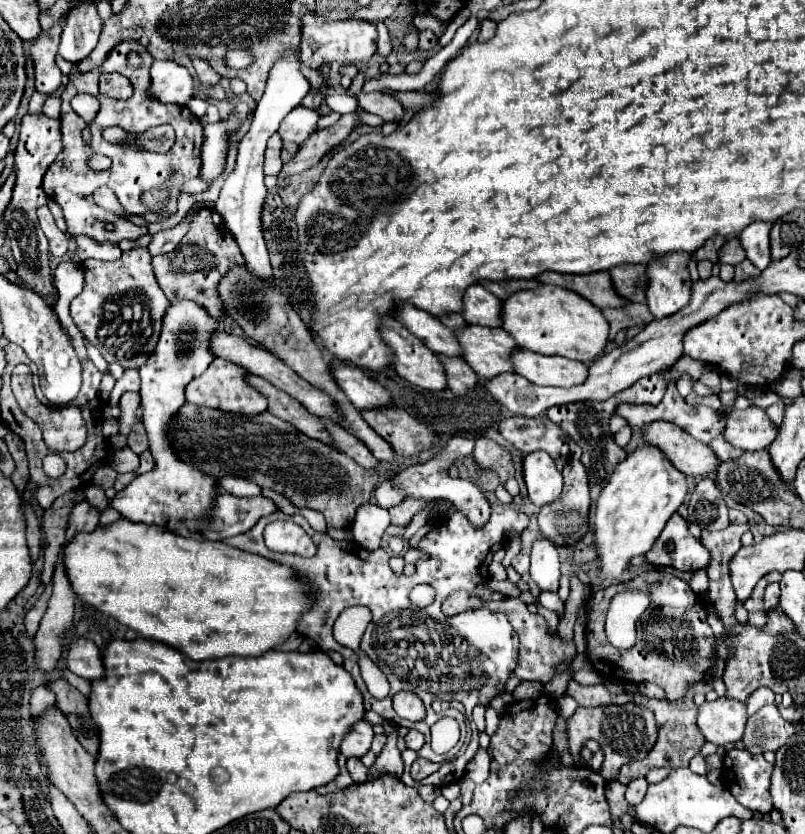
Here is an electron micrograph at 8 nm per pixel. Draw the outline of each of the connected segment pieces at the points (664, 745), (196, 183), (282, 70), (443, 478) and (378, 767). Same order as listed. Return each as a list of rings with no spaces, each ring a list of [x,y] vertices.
[[[706,679],[706,681],[702,681],[702,683],[696,683],[696,685],[688,691],[688,695],[686,695],[684,699],[680,699],[680,701],[658,701],[658,699],[648,698],[639,692],[636,683],[624,683],[624,688],[625,691],[633,692],[636,705],[643,709],[654,711],[656,723],[658,723],[658,741],[656,741],[654,749],[650,751],[650,755],[646,755],[646,759],[634,761],[634,763],[626,763],[626,767],[620,769],[620,783],[628,785],[630,781],[634,781],[634,779],[638,779],[638,777],[646,777],[646,773],[648,773],[652,767],[670,767],[670,769],[688,767],[690,759],[692,759],[696,753],[700,753],[702,745],[706,743],[704,735],[700,733],[700,729],[698,729],[698,725],[696,725],[698,707],[694,705],[692,697],[696,695],[696,691],[712,691],[712,681]]]
[[[194,177],[194,179],[186,181],[186,183],[180,187],[180,193],[190,193],[190,195],[198,195],[198,193],[202,193],[202,191],[206,191],[206,183],[202,183],[200,177]]]
[[[288,47],[276,59],[274,67],[270,69],[266,91],[264,91],[262,99],[258,101],[258,107],[256,107],[254,117],[252,117],[252,125],[238,145],[236,167],[226,177],[226,181],[220,189],[220,197],[214,205],[214,209],[222,215],[226,227],[230,229],[234,239],[238,241],[238,245],[244,253],[244,261],[248,265],[248,271],[254,273],[254,275],[260,275],[260,279],[272,279],[268,249],[266,249],[264,235],[262,235],[262,207],[264,207],[264,199],[266,199],[266,193],[268,193],[266,187],[264,187],[264,173],[262,173],[266,141],[270,139],[270,135],[274,135],[278,131],[282,119],[294,107],[302,105],[302,101],[308,93],[310,93],[310,81],[302,75],[302,71],[298,67],[298,51],[294,47]]]
[[[452,437],[438,453],[438,457],[430,459],[428,463],[424,465],[412,465],[404,471],[400,471],[398,475],[394,475],[394,479],[388,479],[384,483],[380,483],[374,491],[374,497],[376,497],[376,503],[384,509],[390,509],[390,507],[396,507],[400,505],[404,499],[408,497],[414,497],[414,499],[448,499],[450,503],[454,503],[454,507],[466,515],[466,519],[470,521],[472,527],[484,527],[490,519],[490,501],[484,497],[484,493],[474,487],[474,483],[470,481],[464,481],[464,479],[452,479],[448,475],[448,467],[452,465],[452,461],[456,457],[464,457],[464,455],[470,455],[474,451],[474,441],[472,439],[466,439],[466,437]]]
[[[384,723],[384,729],[388,733],[388,743],[384,747],[384,751],[380,753],[380,757],[376,759],[376,763],[368,769],[368,781],[384,777],[384,775],[392,775],[392,777],[402,777],[404,771],[404,763],[400,757],[400,751],[396,749],[396,727],[392,723]]]

